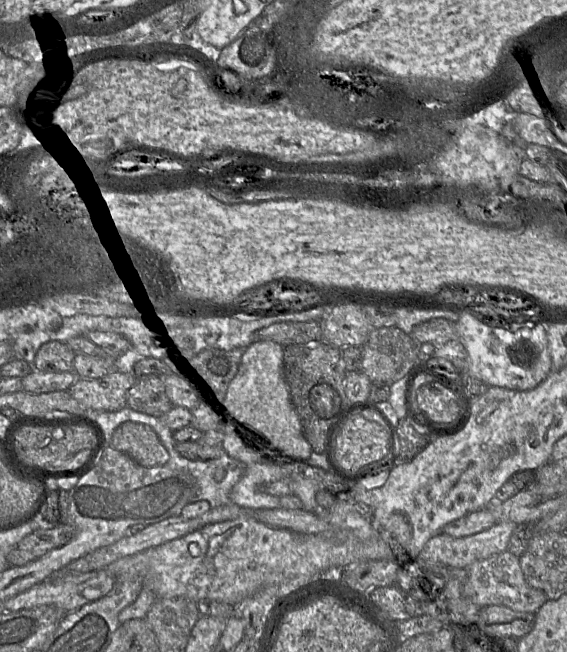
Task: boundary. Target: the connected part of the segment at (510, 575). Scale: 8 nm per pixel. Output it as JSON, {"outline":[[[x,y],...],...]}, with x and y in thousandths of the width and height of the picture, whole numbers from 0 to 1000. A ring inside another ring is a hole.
{"outline":[[[894,844],[840,860],[824,870],[818,911],[848,933],[862,928],[887,928],[914,939],[945,940],[966,920],[958,906],[929,894],[915,854]]]}

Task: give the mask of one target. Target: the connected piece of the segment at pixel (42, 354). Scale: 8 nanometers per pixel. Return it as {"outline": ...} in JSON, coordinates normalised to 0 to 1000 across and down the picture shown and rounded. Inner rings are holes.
{"outline":[[[90,523],[67,535],[58,564],[76,571],[129,569],[131,549],[131,538],[115,525]]]}

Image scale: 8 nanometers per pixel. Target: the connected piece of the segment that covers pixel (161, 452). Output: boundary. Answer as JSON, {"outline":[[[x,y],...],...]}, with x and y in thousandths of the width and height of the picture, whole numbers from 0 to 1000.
{"outline":[[[217,649],[206,653],[192,684],[252,716],[286,715],[296,707],[295,690],[273,664],[247,650]]]}

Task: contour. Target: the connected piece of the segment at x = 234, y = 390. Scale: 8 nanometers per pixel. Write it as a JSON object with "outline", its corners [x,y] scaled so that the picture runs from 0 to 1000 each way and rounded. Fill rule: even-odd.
{"outline":[[[453,520],[429,540],[420,569],[386,626],[390,684],[402,699],[430,715],[478,699],[541,706],[550,686],[534,667],[501,577],[501,532],[478,521]]]}

